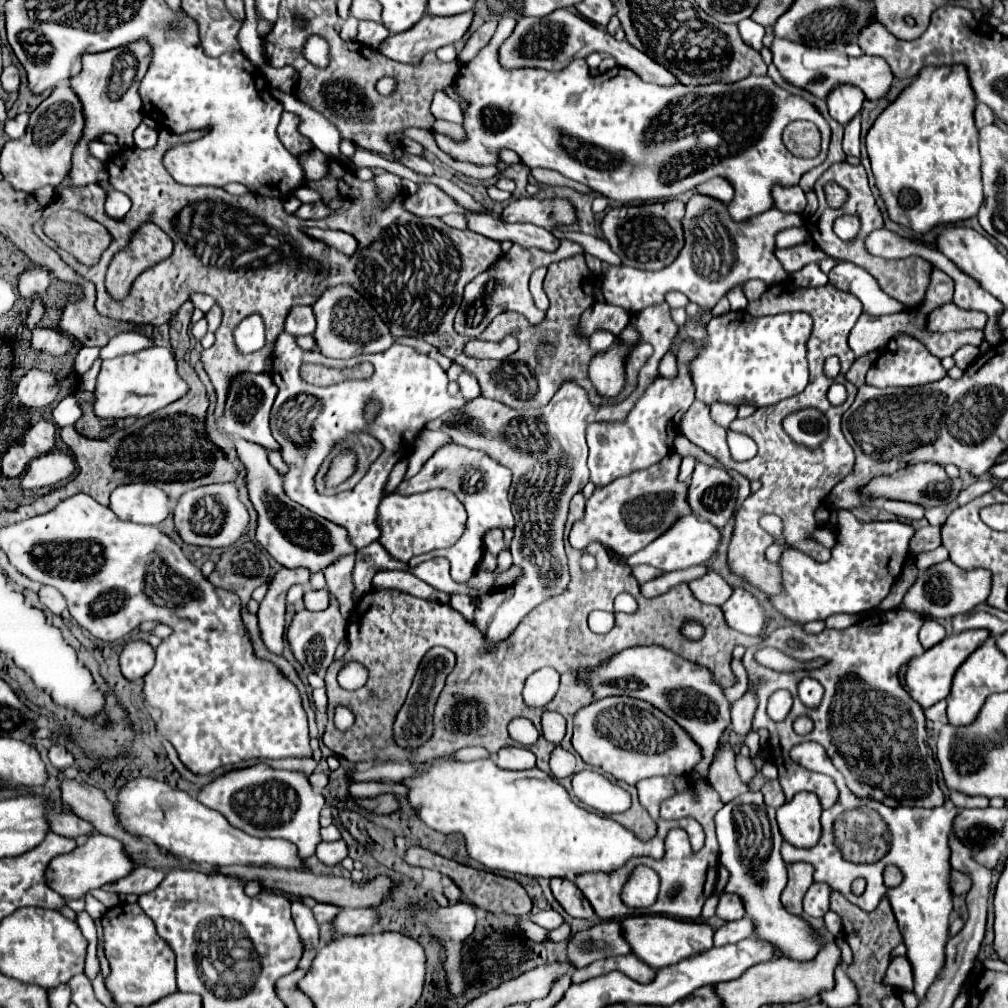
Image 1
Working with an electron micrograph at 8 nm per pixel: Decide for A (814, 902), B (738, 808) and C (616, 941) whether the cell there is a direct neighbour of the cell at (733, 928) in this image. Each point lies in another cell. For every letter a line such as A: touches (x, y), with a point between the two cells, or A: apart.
A: apart
B: touches (753, 921)
C: apart

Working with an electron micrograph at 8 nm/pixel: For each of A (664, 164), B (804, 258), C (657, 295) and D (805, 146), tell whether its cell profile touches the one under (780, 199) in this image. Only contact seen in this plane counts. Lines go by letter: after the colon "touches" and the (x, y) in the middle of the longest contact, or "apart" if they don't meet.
A: touches (780, 184)
B: apart
C: touches (786, 211)
D: apart

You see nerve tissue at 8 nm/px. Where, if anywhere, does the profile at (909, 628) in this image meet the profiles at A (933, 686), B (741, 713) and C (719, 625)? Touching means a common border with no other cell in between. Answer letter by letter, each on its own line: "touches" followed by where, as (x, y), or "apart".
A: touches (903, 684)
B: touches (757, 706)
C: touches (759, 644)

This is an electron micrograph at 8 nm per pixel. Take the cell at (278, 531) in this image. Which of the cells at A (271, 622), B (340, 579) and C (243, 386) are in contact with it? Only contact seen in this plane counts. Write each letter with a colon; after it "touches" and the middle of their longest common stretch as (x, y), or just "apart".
A: touches (298, 567)
B: touches (339, 559)
C: touches (251, 441)

